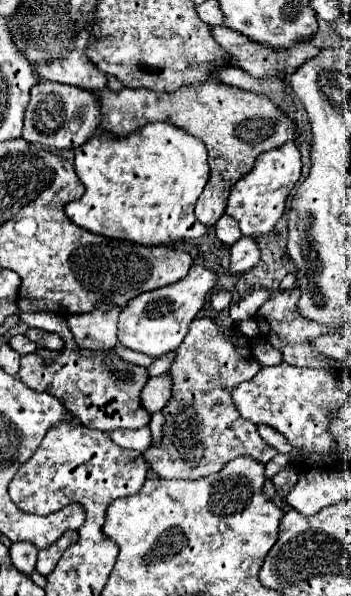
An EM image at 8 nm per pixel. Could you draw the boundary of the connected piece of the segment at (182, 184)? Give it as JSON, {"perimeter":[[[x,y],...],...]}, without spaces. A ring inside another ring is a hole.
{"perimeter":[[[156,122],[128,136],[100,132],[74,154],[74,170],[86,192],[78,202],[66,204],[66,216],[80,228],[146,246],[176,244],[208,232],[194,216],[194,204],[210,176],[206,146],[186,130]]]}

